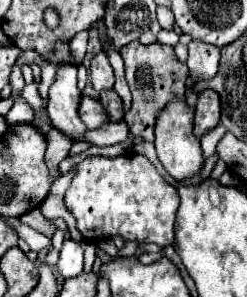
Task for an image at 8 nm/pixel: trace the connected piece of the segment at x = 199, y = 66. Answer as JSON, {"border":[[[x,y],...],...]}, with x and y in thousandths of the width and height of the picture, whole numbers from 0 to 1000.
{"border":[[[777,138],[761,152],[761,232],[769,232],[769,259],[785,273],[826,273],[826,266],[858,266],[866,246],[883,239],[883,205],[891,205],[891,165],[866,152],[834,152],[834,145],[802,145]]]}

